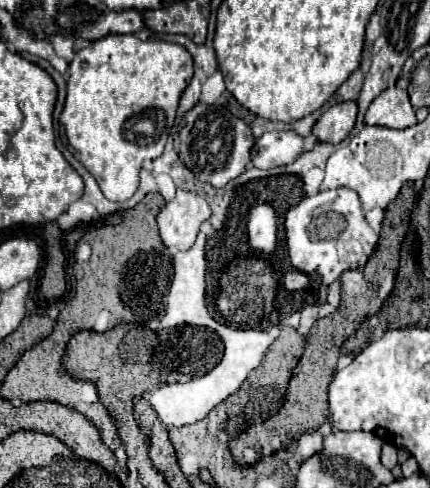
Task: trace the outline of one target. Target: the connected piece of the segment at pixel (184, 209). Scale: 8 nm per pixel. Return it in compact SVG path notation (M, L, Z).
M178 189L176 197L158 213L158 227L162 243L168 249L186 251L194 245L200 225L210 219L212 211L204 197L196 191Z

